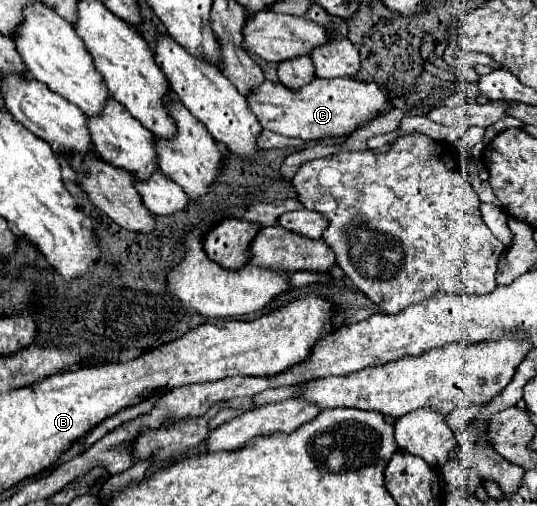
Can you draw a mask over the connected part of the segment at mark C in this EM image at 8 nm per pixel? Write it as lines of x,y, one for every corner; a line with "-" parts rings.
315,78
301,90
289,90
283,84
265,80
263,86
255,88
255,92
247,96
247,102
265,130
273,130
283,136
297,136
303,140
319,140
329,136
349,136
365,122
387,110
391,98
389,90
381,84
359,82
355,78

